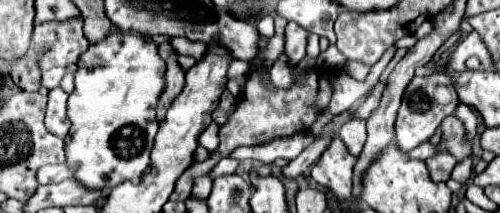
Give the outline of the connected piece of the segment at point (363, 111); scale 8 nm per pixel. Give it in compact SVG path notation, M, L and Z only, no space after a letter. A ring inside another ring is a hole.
M377 83L375 85L375 89L371 91L371 95L353 111L353 115L355 117L361 117L361 119L369 119L369 115L377 109L377 105L379 105L379 97L381 97L381 93L383 93L383 87L385 87L385 83Z

